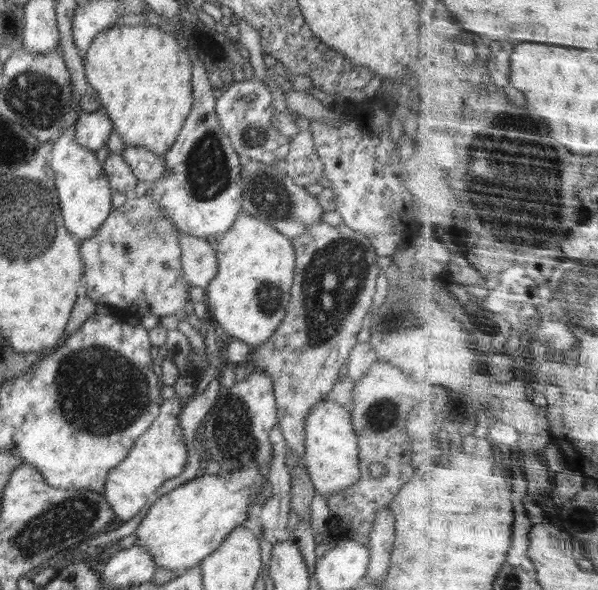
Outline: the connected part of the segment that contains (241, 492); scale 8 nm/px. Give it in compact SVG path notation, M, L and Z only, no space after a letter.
M256 464L220 471L218 475L200 473L192 481L180 485L154 499L146 515L134 530L136 544L144 546L158 566L169 570L193 568L223 542L234 528L249 526L249 506L268 488L267 471Z

